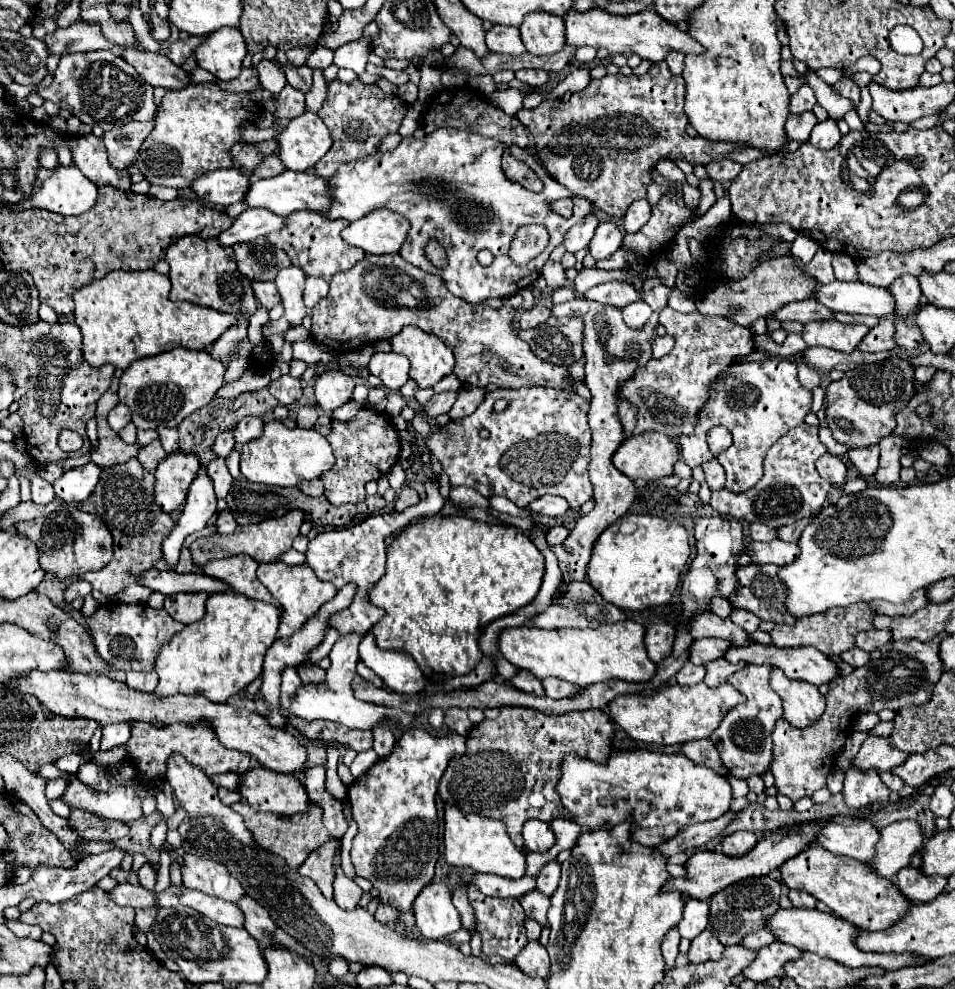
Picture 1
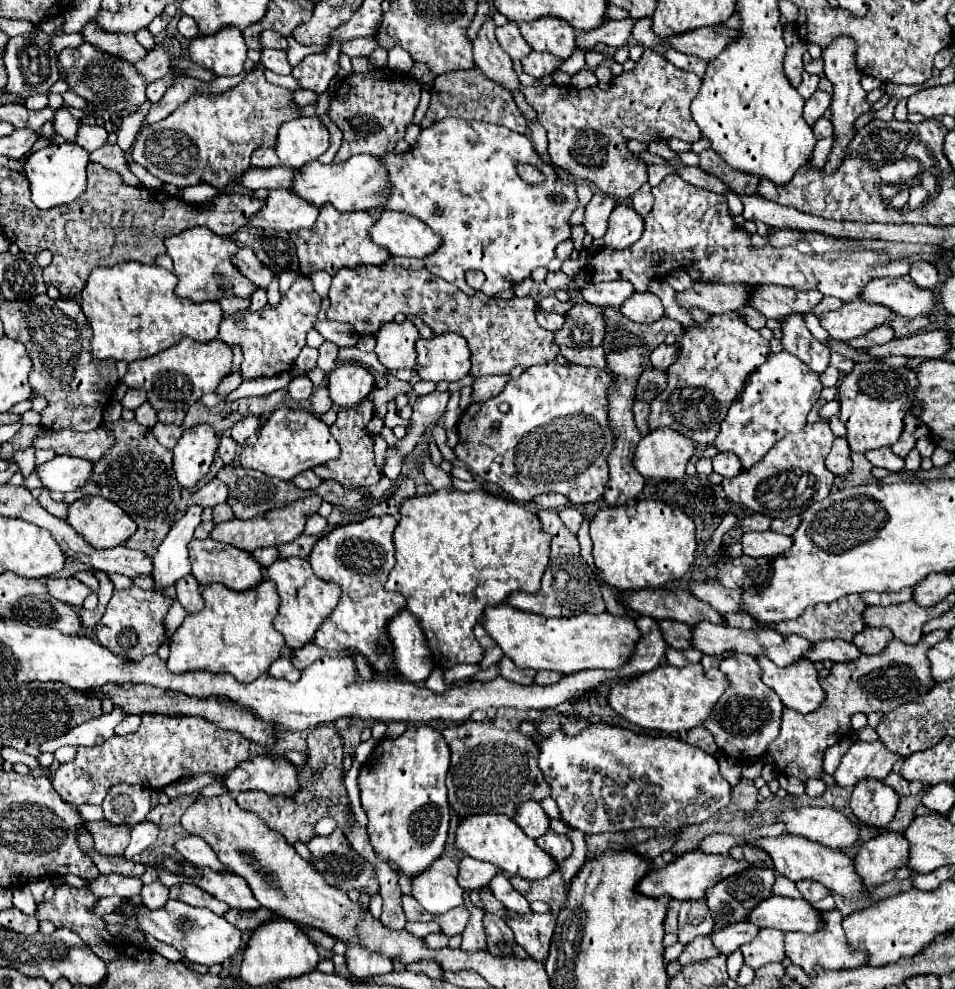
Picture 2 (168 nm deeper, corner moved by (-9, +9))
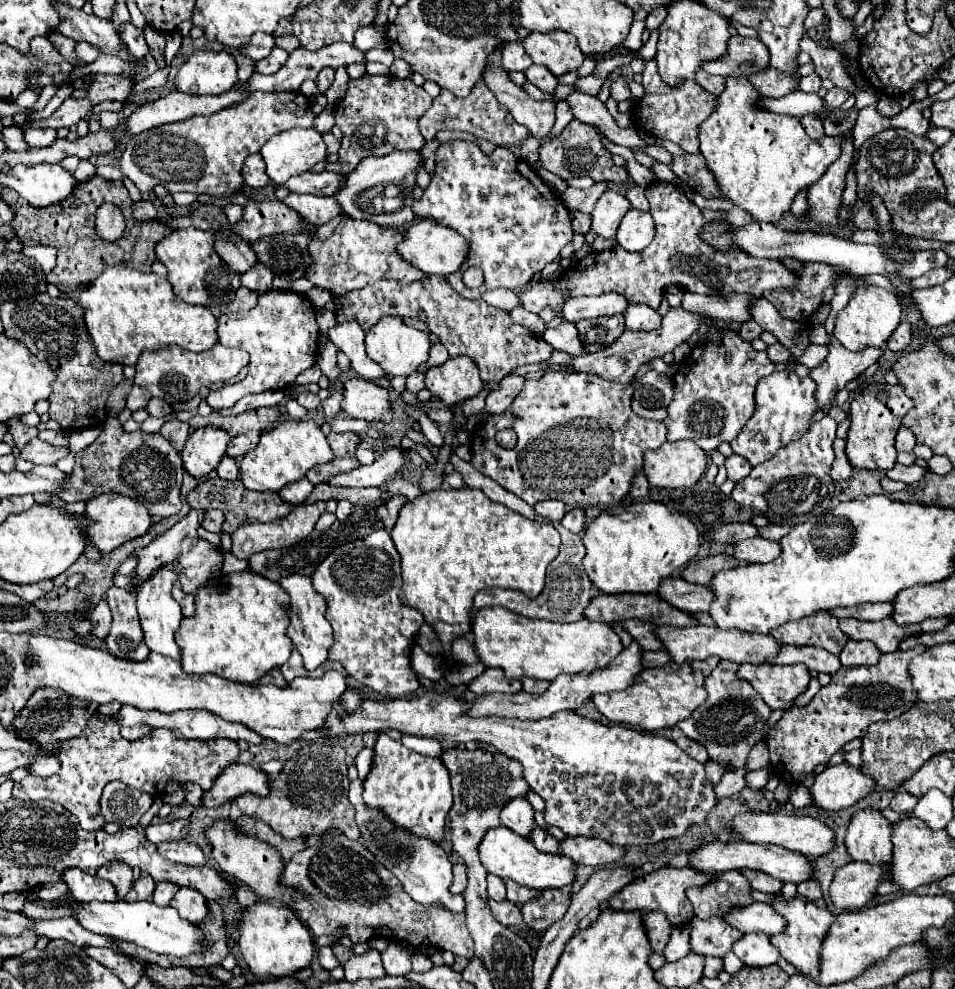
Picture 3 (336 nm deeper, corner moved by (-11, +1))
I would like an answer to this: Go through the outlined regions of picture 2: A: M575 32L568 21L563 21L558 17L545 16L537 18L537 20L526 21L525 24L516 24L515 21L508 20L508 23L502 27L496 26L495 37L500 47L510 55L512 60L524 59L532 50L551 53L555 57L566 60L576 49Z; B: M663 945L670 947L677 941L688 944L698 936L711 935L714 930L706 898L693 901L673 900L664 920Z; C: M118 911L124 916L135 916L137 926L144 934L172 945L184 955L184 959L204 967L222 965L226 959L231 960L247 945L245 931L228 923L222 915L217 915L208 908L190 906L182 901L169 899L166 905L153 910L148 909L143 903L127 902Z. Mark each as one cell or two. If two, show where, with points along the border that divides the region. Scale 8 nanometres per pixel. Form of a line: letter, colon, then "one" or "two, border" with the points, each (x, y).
A: two, border (519, 24), (519, 33), (533, 49)
B: two, border (682, 902), (678, 908), (678, 940)
C: one

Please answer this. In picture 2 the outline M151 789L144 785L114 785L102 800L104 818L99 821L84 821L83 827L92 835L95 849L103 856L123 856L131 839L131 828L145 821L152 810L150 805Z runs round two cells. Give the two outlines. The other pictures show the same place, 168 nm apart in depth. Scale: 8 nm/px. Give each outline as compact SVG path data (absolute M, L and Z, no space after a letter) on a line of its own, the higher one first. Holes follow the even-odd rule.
M114 785L102 800L103 819L116 826L134 828L145 821L152 810L151 789L144 785Z
M107 819L86 820L83 827L90 832L95 841L95 849L103 856L123 856L131 839L131 830L127 826L116 826Z

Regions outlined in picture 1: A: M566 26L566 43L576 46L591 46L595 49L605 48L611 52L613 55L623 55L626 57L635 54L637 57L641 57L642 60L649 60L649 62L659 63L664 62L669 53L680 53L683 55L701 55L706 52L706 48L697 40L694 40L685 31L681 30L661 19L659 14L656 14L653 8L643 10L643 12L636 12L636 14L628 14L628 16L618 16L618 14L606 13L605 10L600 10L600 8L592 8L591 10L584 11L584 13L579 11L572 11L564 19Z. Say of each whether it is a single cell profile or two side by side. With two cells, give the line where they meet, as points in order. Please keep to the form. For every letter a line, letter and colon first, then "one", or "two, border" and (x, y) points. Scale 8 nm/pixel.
A: one

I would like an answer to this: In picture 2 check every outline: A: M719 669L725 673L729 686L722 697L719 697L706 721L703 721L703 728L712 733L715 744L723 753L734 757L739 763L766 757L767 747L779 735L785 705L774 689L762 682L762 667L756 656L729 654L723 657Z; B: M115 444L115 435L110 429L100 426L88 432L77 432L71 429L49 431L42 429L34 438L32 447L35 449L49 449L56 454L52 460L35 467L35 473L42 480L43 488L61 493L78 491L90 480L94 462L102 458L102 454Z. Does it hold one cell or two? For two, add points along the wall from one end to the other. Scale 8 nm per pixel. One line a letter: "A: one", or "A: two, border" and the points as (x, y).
A: one
B: two, border (56, 455), (77, 456), (93, 462)

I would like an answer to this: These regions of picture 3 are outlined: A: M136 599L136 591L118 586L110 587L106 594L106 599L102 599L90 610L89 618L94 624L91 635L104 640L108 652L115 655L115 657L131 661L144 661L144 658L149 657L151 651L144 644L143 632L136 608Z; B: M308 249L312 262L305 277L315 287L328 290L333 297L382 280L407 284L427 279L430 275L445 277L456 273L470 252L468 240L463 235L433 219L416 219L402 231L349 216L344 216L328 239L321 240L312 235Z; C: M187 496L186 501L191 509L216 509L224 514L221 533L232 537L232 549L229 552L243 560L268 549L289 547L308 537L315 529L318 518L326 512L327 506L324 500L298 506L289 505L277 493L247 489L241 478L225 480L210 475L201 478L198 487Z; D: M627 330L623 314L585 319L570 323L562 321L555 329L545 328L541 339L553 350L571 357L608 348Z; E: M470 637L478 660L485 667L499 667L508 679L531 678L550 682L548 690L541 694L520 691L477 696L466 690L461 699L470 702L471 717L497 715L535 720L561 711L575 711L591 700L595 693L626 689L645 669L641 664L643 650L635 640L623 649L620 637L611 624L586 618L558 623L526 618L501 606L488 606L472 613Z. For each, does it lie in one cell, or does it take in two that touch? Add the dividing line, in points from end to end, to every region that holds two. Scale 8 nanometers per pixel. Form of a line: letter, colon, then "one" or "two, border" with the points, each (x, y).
A: two, border (106, 599), (112, 619), (104, 640)
B: two, border (403, 231), (403, 238), (397, 244), (396, 251), (405, 260), (428, 275)
C: two, border (293, 506), (290, 512), (279, 518), (267, 522), (243, 524), (230, 535)
D: two, border (575, 323), (578, 336), (582, 341), (585, 351)
E: two, border (623, 649), (610, 663), (602, 667), (596, 667), (589, 672), (563, 673), (550, 682)

